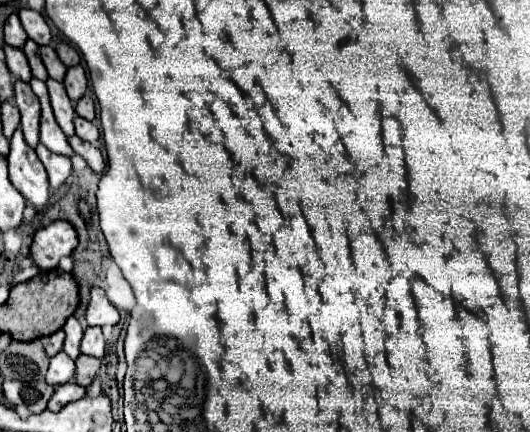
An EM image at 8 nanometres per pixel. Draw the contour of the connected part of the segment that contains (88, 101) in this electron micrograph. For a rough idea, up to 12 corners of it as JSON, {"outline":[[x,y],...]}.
{"outline":[[86,94],[76,104],[76,114],[94,120],[94,102]]}

